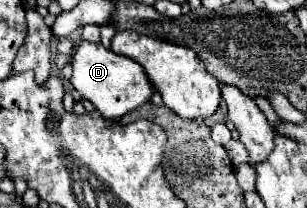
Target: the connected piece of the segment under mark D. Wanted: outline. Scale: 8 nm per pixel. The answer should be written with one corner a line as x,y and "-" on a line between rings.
80,41
76,45
72,69
74,71
72,71
70,83
74,85
74,89
108,119
120,119
122,115
138,109
140,105
148,103
156,91
150,79
144,75
146,71
136,61
130,61
124,55
104,49
102,43

